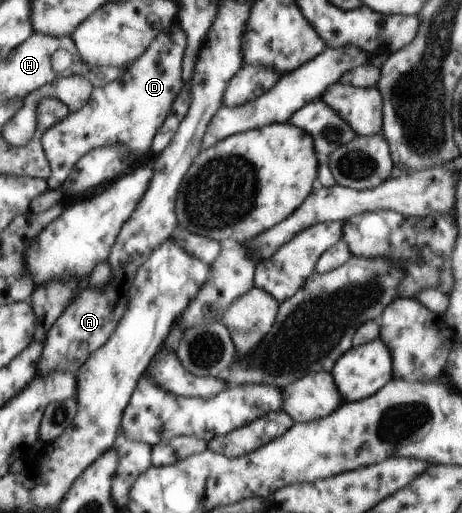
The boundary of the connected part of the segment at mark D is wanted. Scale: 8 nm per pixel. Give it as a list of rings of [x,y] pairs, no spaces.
[[[174,26],[174,30],[166,30],[166,34],[162,34],[162,38],[154,42],[154,46],[150,46],[150,54],[146,54],[146,58],[138,57],[138,62],[134,61],[134,66],[127,65],[124,76],[118,77],[116,81],[109,82],[106,86],[93,87],[90,98],[78,112],[70,112],[64,121],[50,128],[43,137],[45,154],[52,164],[52,174],[46,179],[49,188],[59,189],[86,153],[92,153],[94,149],[106,145],[124,145],[133,157],[138,159],[138,163],[152,156],[150,146],[153,146],[154,137],[171,115],[172,106],[176,103],[174,98],[178,98],[184,84],[182,75],[184,74],[184,56],[187,51],[188,39],[185,30],[181,26]]]

